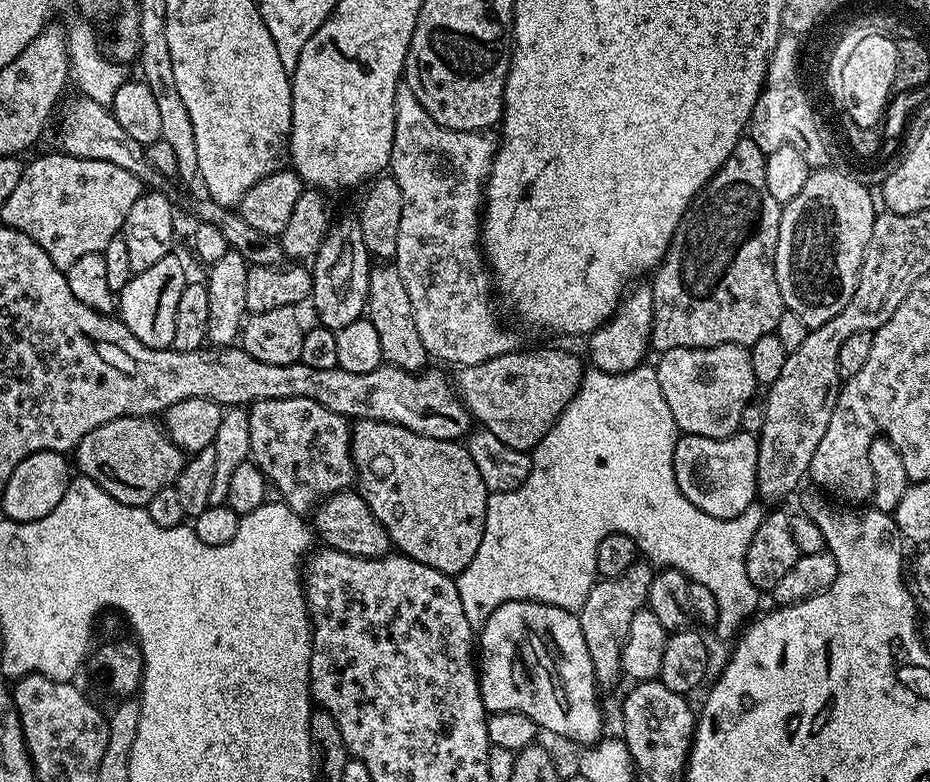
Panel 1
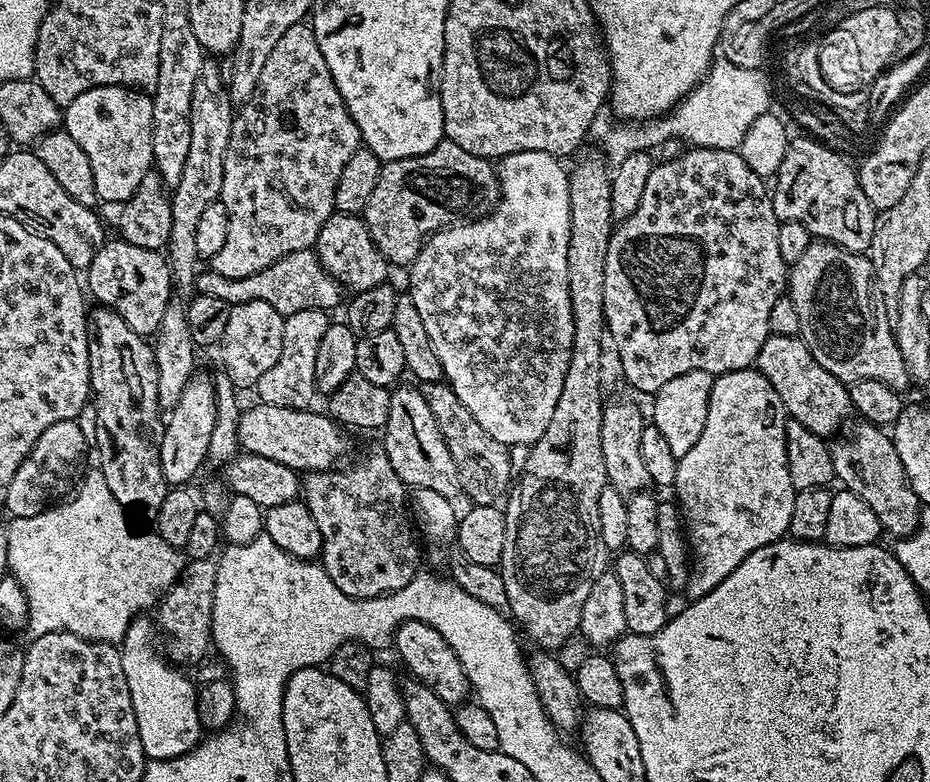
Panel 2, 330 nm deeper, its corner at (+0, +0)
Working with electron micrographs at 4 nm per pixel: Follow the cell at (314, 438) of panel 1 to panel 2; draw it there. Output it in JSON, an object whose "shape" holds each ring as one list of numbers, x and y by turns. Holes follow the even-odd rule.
{"shape":[[383,450,362,457,353,468,343,468,309,472,302,480,304,505,310,514,314,514,314,522,318,522,318,530,322,533,319,563,323,564,326,574,330,574,330,582,334,582,334,586,347,596,374,598,402,590,402,586,415,578,421,567,420,552,416,549,418,536,410,519,406,485,400,481,398,474,394,474,394,466,390,466,390,458]]}

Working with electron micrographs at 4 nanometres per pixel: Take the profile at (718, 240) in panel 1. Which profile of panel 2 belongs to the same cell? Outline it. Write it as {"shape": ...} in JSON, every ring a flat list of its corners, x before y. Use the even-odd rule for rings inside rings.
{"shape":[[689,147,681,151,679,156,674,156,663,161,665,164,657,163,650,178,646,181,646,188,642,193,642,200,634,214,619,221,613,227,610,246,606,250,606,282,604,283,604,323,616,324,620,328,620,312,624,312,624,320,632,316,636,320,636,312,652,312,656,320,664,320,664,312,668,312,668,320,672,320,672,312,676,312,676,304,692,304,692,312,700,312,700,316,708,316,712,312,712,373,733,372,743,368,753,367,756,363,758,350,766,342,770,334,768,328,772,324,772,311,776,308,780,296,785,295,788,283,788,272,786,271,786,260,784,264,784,252,780,249,781,221,776,219,774,206,770,195,769,185,765,177,759,176,743,161,739,151,716,148]]}

